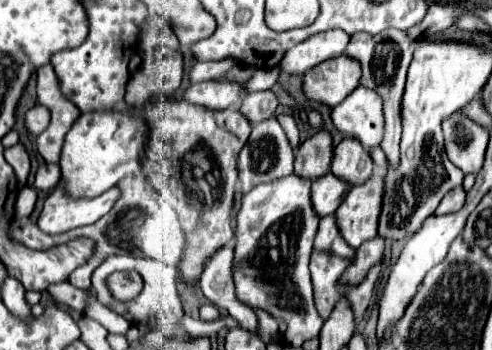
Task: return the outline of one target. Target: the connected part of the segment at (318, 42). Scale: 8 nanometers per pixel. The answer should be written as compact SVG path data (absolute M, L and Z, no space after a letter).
M330 29L324 33L316 33L290 49L284 59L280 61L280 69L286 73L300 73L304 75L306 69L312 69L314 65L340 57L344 53L344 47L348 45L350 35L340 29Z

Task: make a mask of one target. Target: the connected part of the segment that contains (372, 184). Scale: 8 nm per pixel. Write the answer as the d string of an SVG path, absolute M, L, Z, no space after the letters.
M372 175L368 183L352 187L344 203L336 209L338 229L352 247L376 237L380 221L380 203L384 203L384 175Z

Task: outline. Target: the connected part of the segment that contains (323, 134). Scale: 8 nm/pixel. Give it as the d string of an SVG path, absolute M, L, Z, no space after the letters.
M320 129L300 145L294 159L294 173L300 177L318 179L330 171L332 155L332 135L326 129Z

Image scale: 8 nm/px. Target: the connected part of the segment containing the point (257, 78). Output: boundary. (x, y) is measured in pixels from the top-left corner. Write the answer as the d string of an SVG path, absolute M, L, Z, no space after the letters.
M272 67L272 79L268 79L268 71L264 71L264 69L258 69L256 73L254 73L254 77L246 83L246 91L250 93L250 91L264 91L264 89L270 89L276 81L278 81L278 75L280 75L280 69L278 67Z

